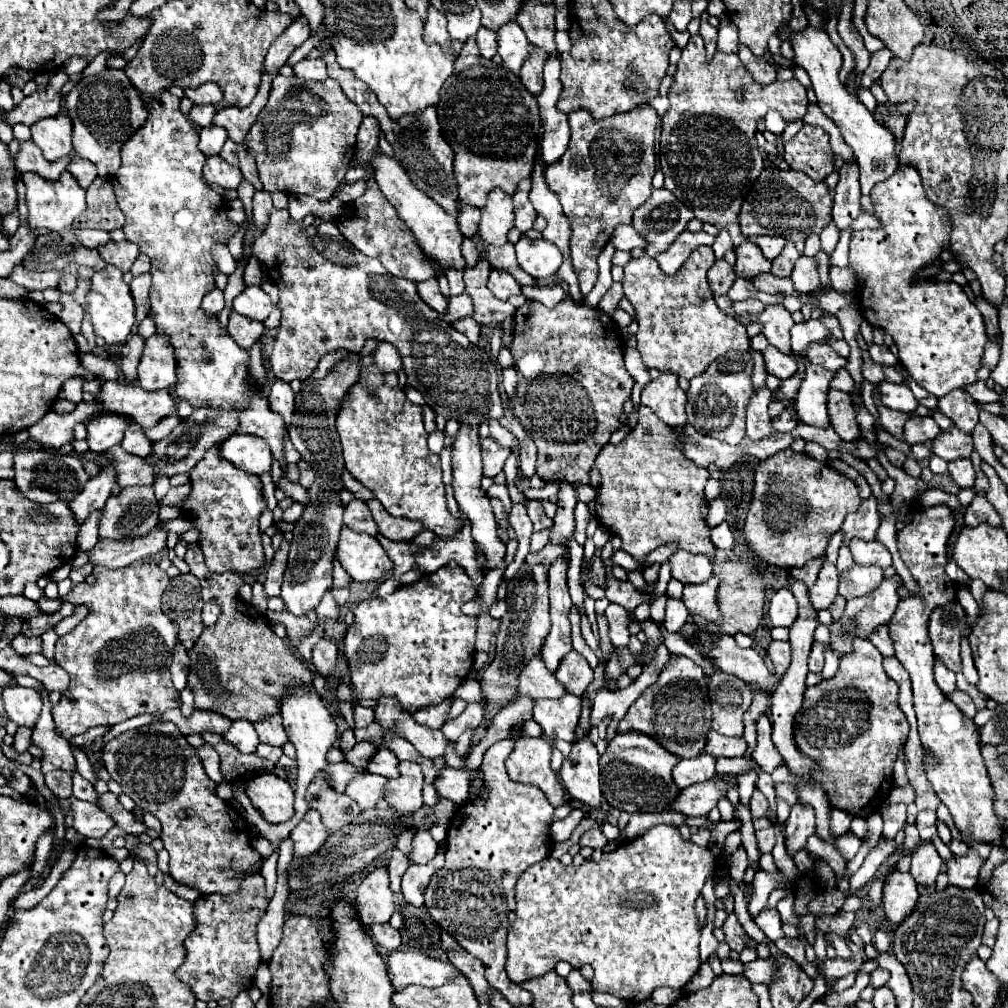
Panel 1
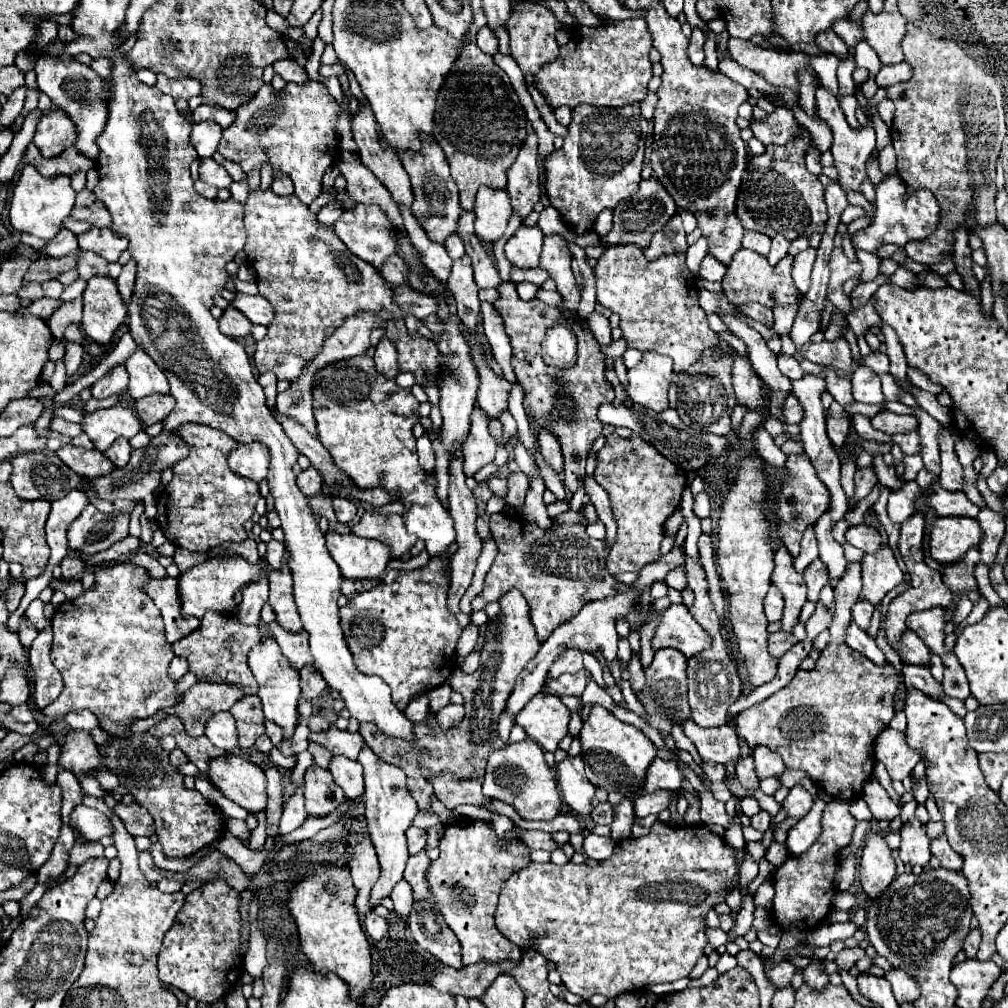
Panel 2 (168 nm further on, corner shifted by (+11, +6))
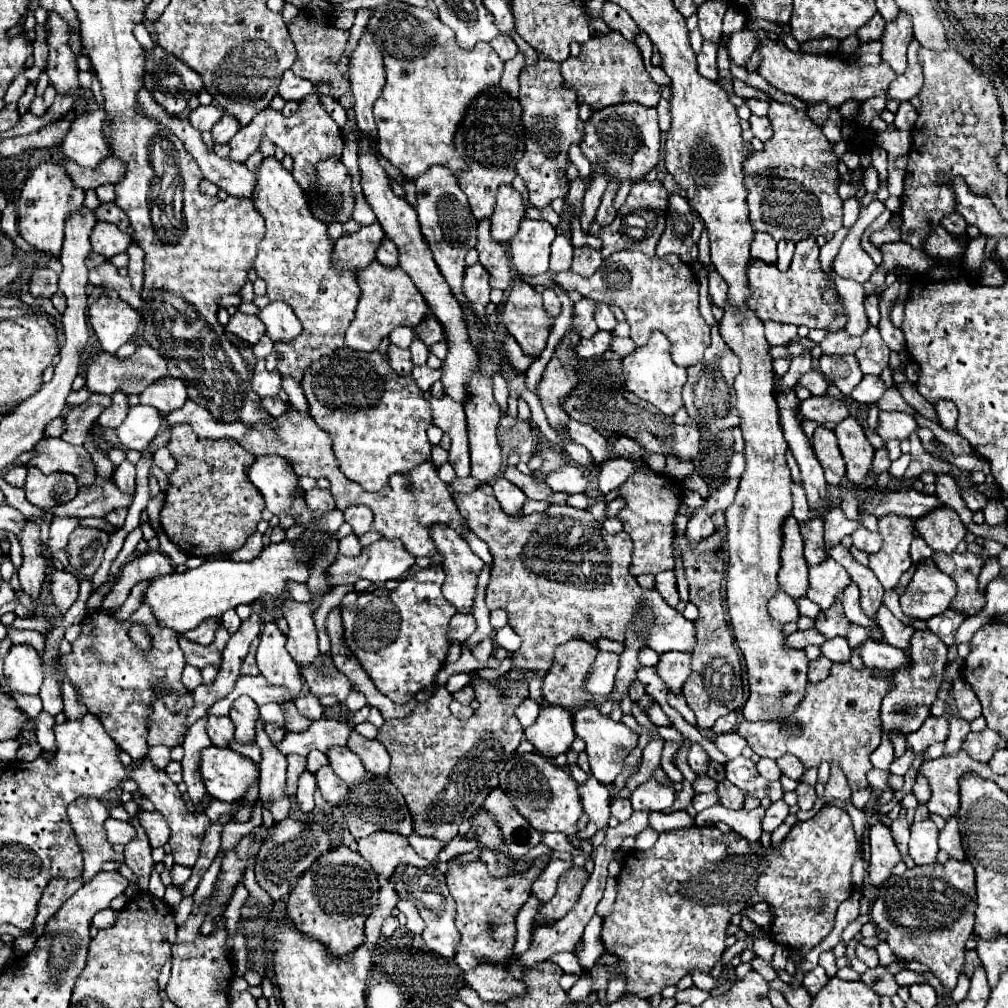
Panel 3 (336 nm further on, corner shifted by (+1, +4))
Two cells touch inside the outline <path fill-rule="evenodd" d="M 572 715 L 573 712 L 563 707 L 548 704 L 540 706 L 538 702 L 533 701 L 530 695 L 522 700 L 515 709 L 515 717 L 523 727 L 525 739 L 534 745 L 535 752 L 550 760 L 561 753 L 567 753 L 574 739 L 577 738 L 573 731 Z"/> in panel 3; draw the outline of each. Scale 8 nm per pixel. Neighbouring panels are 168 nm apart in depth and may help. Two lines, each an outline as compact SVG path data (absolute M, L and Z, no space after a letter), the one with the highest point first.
M531 696L526 697L520 705L515 709L515 717L517 717L520 725L525 728L533 725L536 722L538 712L540 711L540 706L538 702L533 701Z
M544 704L538 712L536 722L523 728L525 739L534 745L535 752L550 760L561 753L567 753L574 739L577 738L573 731L572 715L573 712L567 711L563 707Z

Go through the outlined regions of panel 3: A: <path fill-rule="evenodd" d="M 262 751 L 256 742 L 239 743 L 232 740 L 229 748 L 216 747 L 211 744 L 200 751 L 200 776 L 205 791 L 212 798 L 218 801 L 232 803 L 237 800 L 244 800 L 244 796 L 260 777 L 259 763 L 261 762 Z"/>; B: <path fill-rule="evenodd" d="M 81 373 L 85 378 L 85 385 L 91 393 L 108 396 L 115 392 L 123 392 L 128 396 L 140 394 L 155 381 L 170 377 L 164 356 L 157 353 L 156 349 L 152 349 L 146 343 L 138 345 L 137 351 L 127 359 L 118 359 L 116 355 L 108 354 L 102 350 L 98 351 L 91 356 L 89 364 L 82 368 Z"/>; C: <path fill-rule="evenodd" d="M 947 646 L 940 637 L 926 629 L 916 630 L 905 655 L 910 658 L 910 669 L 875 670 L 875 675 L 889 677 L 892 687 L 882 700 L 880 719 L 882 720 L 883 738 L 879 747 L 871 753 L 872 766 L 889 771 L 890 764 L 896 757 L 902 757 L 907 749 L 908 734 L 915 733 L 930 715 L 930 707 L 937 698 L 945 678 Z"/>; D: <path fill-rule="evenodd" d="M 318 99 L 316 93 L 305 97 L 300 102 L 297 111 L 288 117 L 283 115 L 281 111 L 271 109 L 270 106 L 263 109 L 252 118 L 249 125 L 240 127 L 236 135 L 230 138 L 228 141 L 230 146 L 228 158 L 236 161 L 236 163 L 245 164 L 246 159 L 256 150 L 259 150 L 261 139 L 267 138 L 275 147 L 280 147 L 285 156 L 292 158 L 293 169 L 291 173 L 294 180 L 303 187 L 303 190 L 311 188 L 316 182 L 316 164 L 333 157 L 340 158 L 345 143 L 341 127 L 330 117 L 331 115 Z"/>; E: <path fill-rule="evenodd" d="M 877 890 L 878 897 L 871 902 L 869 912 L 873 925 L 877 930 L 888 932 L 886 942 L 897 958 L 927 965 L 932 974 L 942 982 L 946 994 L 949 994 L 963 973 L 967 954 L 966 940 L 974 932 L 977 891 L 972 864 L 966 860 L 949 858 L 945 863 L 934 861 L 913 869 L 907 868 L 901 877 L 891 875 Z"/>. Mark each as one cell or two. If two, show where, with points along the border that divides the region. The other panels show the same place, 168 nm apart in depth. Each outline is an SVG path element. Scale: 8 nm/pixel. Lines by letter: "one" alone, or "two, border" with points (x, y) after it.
A: two, border (228, 748), (236, 750), (258, 764)
B: one
C: two, border (883, 732), (888, 736), (894, 758)
D: one
E: one

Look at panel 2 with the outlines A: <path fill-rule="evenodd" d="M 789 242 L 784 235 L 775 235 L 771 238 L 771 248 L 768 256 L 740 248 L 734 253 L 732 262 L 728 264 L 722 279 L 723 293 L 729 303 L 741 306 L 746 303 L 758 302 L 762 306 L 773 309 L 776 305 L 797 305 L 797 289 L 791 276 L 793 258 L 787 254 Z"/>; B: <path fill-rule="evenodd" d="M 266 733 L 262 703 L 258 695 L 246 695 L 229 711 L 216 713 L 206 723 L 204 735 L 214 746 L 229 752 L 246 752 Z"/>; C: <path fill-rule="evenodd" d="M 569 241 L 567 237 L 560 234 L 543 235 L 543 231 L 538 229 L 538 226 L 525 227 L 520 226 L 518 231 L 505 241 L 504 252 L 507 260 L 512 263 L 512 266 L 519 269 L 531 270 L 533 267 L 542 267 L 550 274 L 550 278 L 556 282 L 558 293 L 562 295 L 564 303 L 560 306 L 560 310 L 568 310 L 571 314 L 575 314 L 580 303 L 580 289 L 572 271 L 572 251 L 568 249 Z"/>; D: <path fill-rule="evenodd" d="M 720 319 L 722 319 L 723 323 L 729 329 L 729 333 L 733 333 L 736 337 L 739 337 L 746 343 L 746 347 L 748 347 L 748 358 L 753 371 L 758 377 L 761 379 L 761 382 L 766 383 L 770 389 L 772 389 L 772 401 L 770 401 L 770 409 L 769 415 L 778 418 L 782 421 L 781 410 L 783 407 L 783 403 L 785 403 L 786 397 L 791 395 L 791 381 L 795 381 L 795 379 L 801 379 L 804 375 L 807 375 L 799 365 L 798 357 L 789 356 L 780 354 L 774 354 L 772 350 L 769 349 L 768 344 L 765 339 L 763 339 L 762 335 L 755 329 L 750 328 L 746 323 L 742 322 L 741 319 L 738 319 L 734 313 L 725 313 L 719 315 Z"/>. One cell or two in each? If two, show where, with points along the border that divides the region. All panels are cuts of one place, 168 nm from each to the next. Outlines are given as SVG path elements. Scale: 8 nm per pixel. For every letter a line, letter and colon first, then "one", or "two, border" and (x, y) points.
A: two, border (787, 254), (773, 265), (767, 260), (767, 256)
B: two, border (229, 710), (235, 723), (240, 750)
C: two, border (545, 235), (542, 238), (538, 259), (539, 265)
D: two, border (777, 354), (777, 368), (791, 380)

